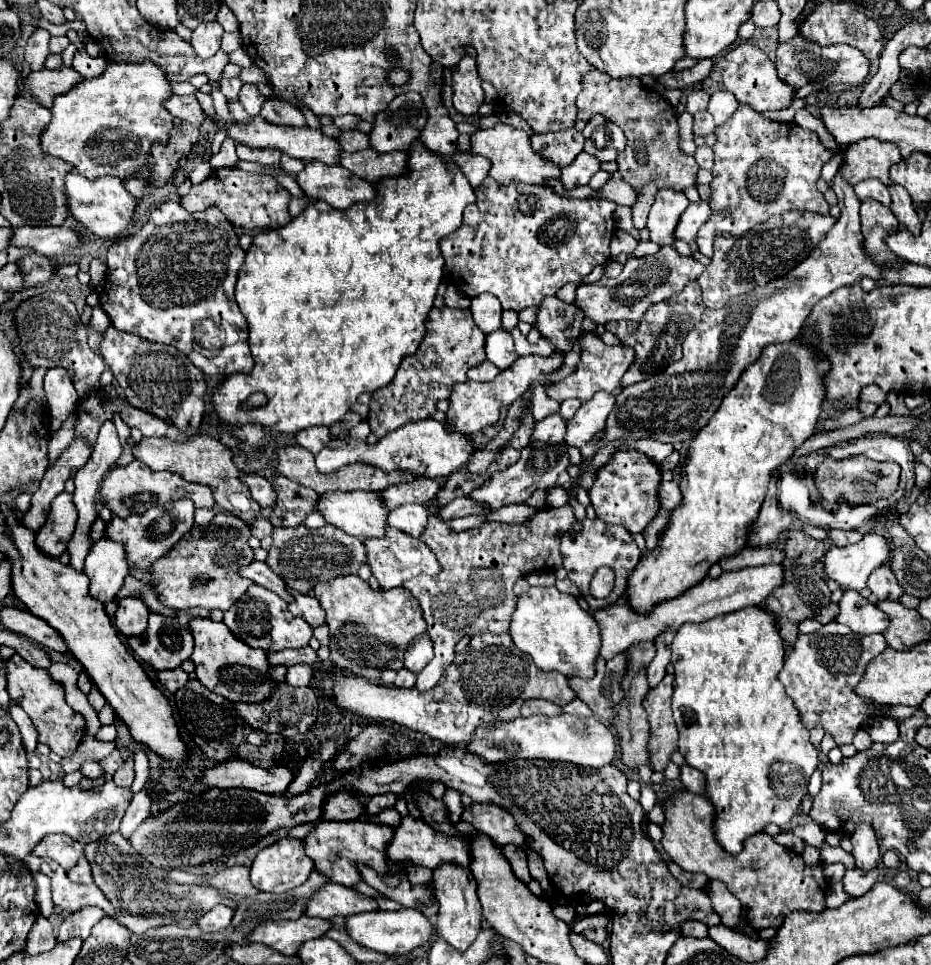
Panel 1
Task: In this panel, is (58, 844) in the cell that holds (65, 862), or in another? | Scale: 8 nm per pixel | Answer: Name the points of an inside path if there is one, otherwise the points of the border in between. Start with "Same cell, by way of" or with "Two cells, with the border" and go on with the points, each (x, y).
Same cell, by way of (56, 853)

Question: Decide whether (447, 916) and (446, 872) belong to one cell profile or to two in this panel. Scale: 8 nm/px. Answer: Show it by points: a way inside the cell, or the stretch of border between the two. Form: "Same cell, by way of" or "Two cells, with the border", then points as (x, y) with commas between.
Same cell, by way of (453, 895)

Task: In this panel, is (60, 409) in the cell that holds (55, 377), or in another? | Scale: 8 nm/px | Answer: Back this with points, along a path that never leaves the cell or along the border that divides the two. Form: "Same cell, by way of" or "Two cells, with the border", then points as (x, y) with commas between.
Same cell, by way of (63, 393)

